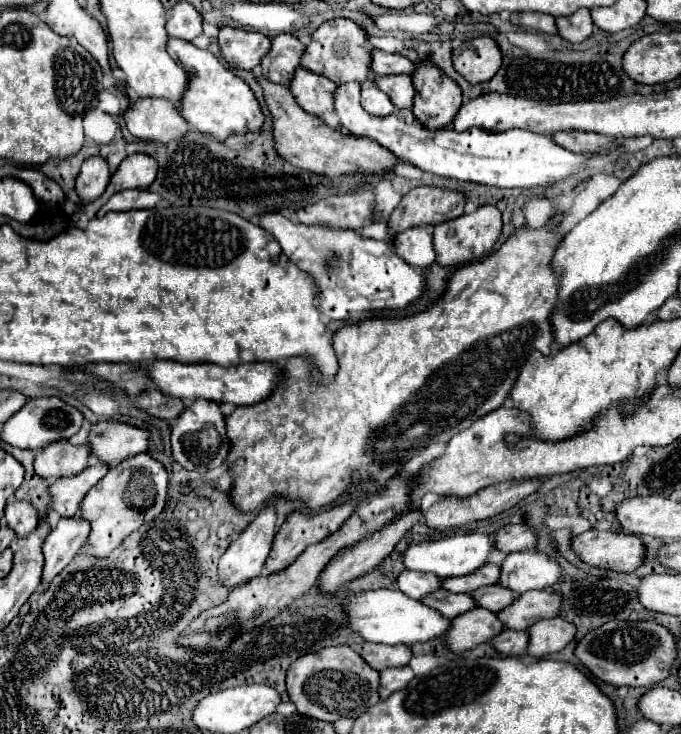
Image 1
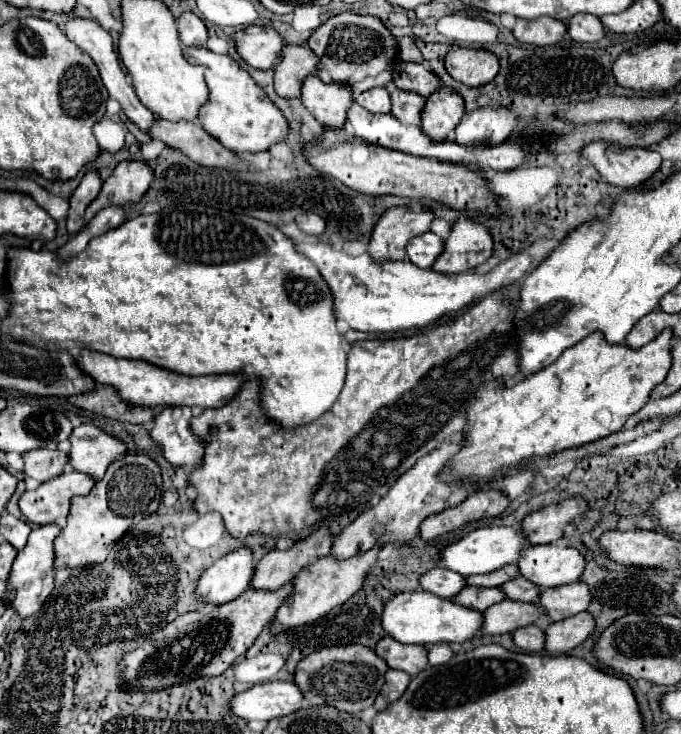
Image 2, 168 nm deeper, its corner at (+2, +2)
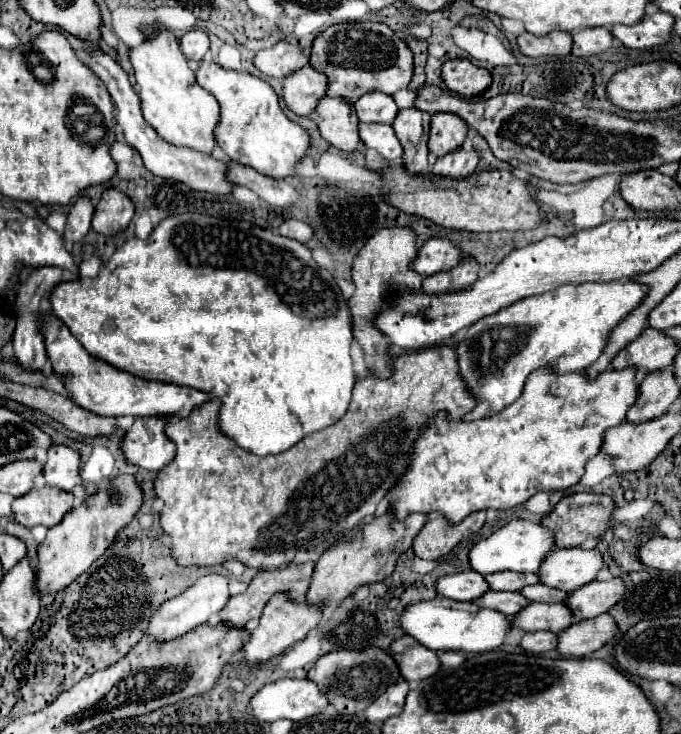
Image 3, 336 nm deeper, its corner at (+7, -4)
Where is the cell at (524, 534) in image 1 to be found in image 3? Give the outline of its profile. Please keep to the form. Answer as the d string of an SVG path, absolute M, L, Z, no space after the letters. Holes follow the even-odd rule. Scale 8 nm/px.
M579 492L559 500L557 506L541 520L541 526L547 526L547 530L553 530L557 548L571 548L571 546L579 546L585 540L599 540L599 536L609 528L613 508L615 504L609 496Z

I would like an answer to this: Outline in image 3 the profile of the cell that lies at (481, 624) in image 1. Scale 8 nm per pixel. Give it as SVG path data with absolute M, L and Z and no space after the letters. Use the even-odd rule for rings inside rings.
M529 604L521 614L513 616L513 628L525 632L549 630L559 634L571 624L571 612L563 604Z

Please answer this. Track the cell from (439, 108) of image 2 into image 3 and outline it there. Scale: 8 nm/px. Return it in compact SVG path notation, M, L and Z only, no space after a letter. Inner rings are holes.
M441 112L431 116L431 130L429 130L429 152L435 156L443 156L455 148L459 148L467 136L467 122L457 118L455 114Z

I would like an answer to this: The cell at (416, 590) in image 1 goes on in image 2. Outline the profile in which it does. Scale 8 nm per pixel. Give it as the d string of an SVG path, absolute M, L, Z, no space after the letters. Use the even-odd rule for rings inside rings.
M434 568L420 578L420 586L422 590L432 592L436 596L454 598L458 592L466 588L466 576L448 568Z

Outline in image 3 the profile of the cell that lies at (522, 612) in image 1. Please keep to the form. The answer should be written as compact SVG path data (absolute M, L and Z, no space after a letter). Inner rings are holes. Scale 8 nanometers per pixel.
M611 578L605 582L593 580L581 588L577 588L575 592L569 592L569 598L565 598L565 606L569 606L569 610L573 610L573 618L579 620L579 612L581 618L595 618L603 612L607 612L623 594L623 582L619 578Z

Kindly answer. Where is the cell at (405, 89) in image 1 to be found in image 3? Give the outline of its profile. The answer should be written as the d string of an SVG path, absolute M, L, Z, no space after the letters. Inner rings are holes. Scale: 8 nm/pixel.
M401 108L391 124L405 154L403 166L409 174L427 174L427 136L429 136L429 112L417 108Z

